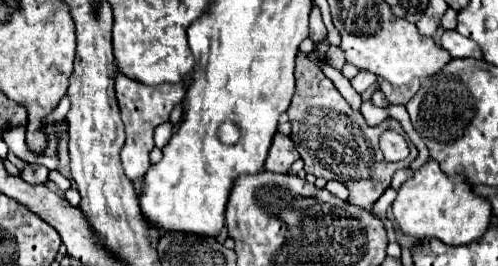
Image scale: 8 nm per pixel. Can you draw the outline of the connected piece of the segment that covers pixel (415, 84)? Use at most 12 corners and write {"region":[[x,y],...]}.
{"region":[[379,80],[389,104],[405,106],[415,96],[419,80],[393,86]]}

